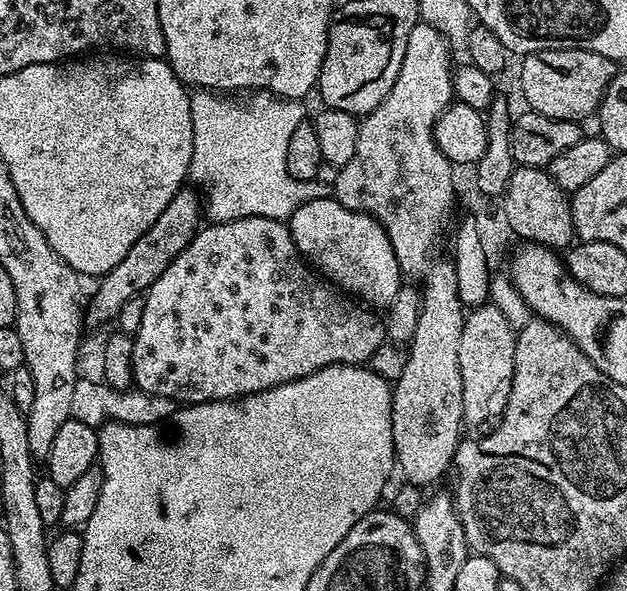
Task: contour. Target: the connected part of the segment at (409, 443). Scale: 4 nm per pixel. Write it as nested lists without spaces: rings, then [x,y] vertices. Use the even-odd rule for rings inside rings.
[[[419,22],[411,30],[411,38],[407,38],[407,50],[403,54],[403,66],[399,66],[399,74],[395,78],[395,86],[391,86],[387,98],[383,98],[383,102],[379,102],[379,106],[375,106],[375,110],[371,110],[369,115],[360,121],[361,129],[359,130],[359,142],[355,146],[355,155],[351,157],[351,162],[347,162],[342,166],[335,185],[335,199],[340,204],[356,212],[365,212],[369,216],[375,217],[383,226],[387,238],[391,238],[391,250],[395,250],[395,258],[401,267],[402,277],[408,278],[413,282],[421,280],[421,284],[419,283],[421,309],[419,310],[418,325],[415,327],[413,339],[407,344],[407,358],[406,365],[403,366],[403,372],[392,385],[393,409],[391,410],[395,464],[399,472],[402,472],[409,479],[406,481],[413,486],[433,484],[445,471],[450,471],[453,468],[453,455],[457,453],[457,445],[463,439],[463,425],[461,423],[463,418],[463,378],[459,378],[459,334],[463,334],[466,309],[463,307],[457,293],[456,267],[452,263],[433,264],[433,251],[437,248],[437,235],[440,234],[441,223],[444,222],[445,215],[448,214],[449,207],[453,204],[453,172],[455,172],[455,168],[454,165],[450,164],[449,159],[441,153],[433,137],[433,128],[437,124],[437,120],[455,100],[453,95],[453,69],[455,64],[454,61],[449,61],[449,56],[451,56],[451,49],[446,43],[445,38],[441,36],[439,30],[433,29],[431,25],[424,22]]]

